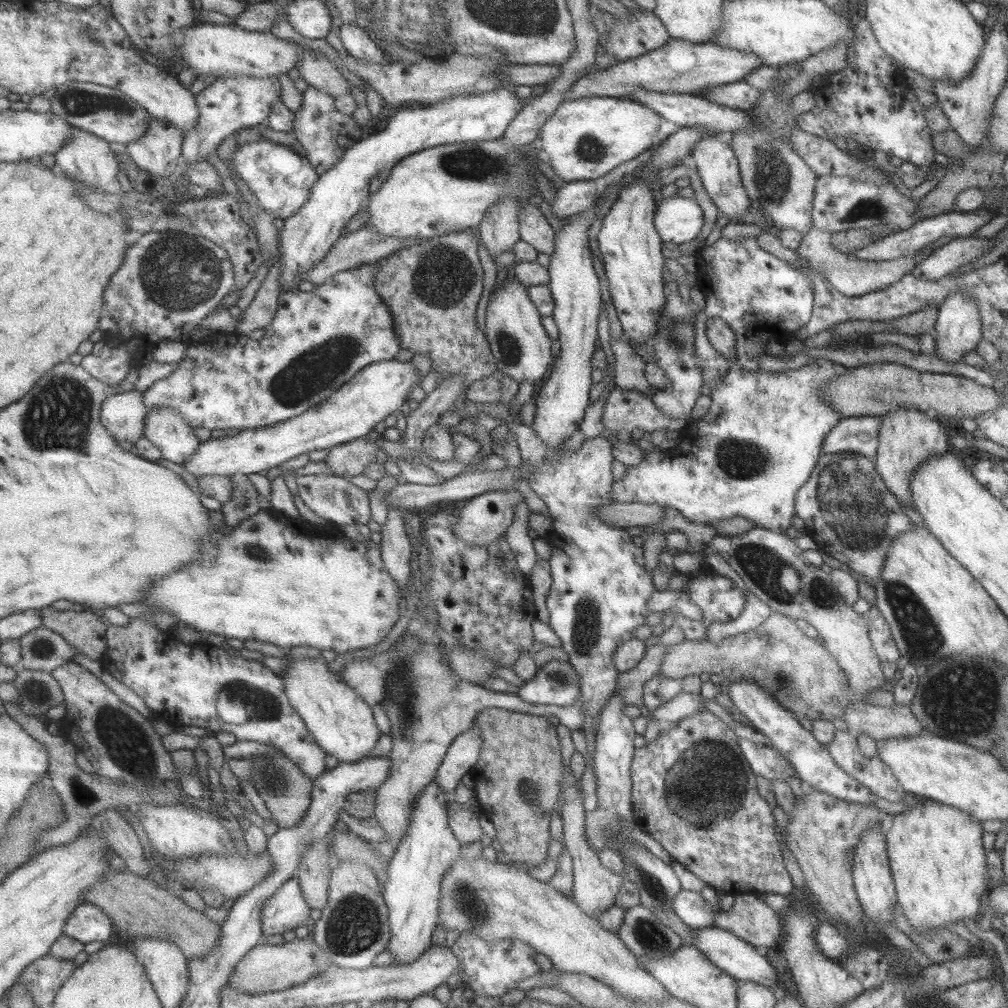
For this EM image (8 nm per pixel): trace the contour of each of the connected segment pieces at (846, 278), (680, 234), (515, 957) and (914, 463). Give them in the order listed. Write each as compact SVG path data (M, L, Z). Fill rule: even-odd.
M815 226L809 228L807 234L803 234L799 246L795 252L799 260L805 259L809 263L810 270L817 271L831 283L831 287L843 296L862 296L869 292L874 292L887 287L887 284L893 284L895 280L899 280L903 274L909 274L913 270L913 258L915 254L919 254L921 249L907 255L907 257L897 257L886 261L868 261L855 258L851 254L839 252L829 242L833 232L823 232Z
M674 195L654 209L653 226L662 242L689 242L699 234L702 224L703 212L694 198Z
M467 932L467 934L461 934L452 948L455 955L461 959L463 972L469 978L467 984L474 992L474 996L496 996L501 999L511 988L519 988L519 982L541 972L539 962L535 962L535 956L539 952L531 944L519 938L483 940L475 932Z
M900 408L889 411L880 416L880 428L878 429L878 447L874 460L874 469L887 487L887 490L896 498L900 505L911 505L911 490L909 479L911 473L923 465L933 455L949 450L947 432L937 421L937 417L931 413L919 409Z

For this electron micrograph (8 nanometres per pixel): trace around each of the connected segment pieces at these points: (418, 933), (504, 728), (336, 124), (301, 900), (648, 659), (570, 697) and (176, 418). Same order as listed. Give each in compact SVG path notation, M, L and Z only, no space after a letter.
M437 780L427 786L416 804L414 818L411 818L408 834L403 838L395 857L388 865L388 872L383 885L386 904L390 909L391 932L393 932L389 951L396 957L396 961L391 964L411 964L432 947L433 934L435 934L435 928L437 928L441 919L442 880L449 873L451 867L457 864L462 856L461 850L465 847L455 837L454 830L450 826L449 804L449 796L439 787Z
M497 707L483 709L476 718L475 723L479 726L481 734L483 734L483 748L481 749L481 758L477 763L477 767L470 774L475 783L473 790L475 791L476 806L480 808L480 812L495 826L498 841L502 846L502 851L497 854L498 860L502 863L522 865L527 869L534 869L537 868L537 866L541 867L542 865L546 865L547 863L545 860L549 858L549 844L551 844L552 838L550 811L551 816L553 816L553 810L557 807L559 795L561 795L562 792L561 783L565 768L563 766L563 756L561 756L561 742L559 742L559 736L557 736L557 723L551 722L549 717L547 718L545 716L537 716Z
M310 85L304 92L301 106L296 110L293 135L306 149L307 157L320 175L329 172L343 155L361 140L359 128L353 116L344 115L336 105L336 98Z
M294 875L264 903L262 927L264 936L285 934L305 925L311 919L311 906L303 896L302 885Z
M661 643L648 646L643 658L633 665L628 671L620 672L615 681L615 689L612 695L621 696L621 700L629 706L641 708L641 692L643 684L658 673L659 665L663 661L663 655L669 646Z
M551 659L538 668L537 674L520 687L520 695L529 704L556 704L569 706L580 697L579 676L570 660Z
M157 406L153 412L148 412L145 421L144 435L159 448L162 458L183 465L191 460L202 444L196 429L173 408Z

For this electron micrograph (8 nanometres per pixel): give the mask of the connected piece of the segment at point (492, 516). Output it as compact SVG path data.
M493 490L470 499L459 511L461 517L455 523L455 534L471 546L491 546L505 536L515 518L515 507L525 499L517 491Z

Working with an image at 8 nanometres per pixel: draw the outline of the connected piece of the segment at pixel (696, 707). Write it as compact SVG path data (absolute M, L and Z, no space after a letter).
M681 691L671 698L671 700L663 703L651 713L653 722L677 722L685 719L687 715L699 713L699 711L707 710L700 700L701 694L689 694Z

